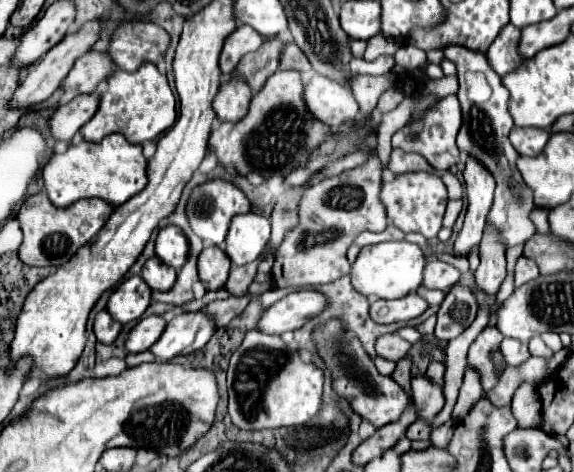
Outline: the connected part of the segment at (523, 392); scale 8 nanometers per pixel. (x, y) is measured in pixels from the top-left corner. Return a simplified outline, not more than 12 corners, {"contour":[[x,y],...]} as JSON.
{"contour":[[522,383],[512,397],[520,427],[538,427],[542,403],[536,385]]}

